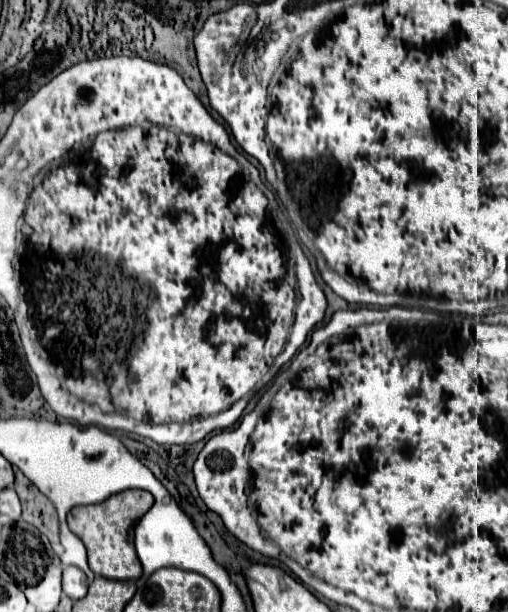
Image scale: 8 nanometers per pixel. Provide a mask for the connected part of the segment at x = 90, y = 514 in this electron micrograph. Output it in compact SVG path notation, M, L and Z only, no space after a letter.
M126 489L122 493L110 495L98 505L78 505L68 513L68 527L86 545L88 565L94 575L106 579L138 579L142 575L142 567L132 545L132 529L138 519L152 507L152 503L154 497L148 491Z

